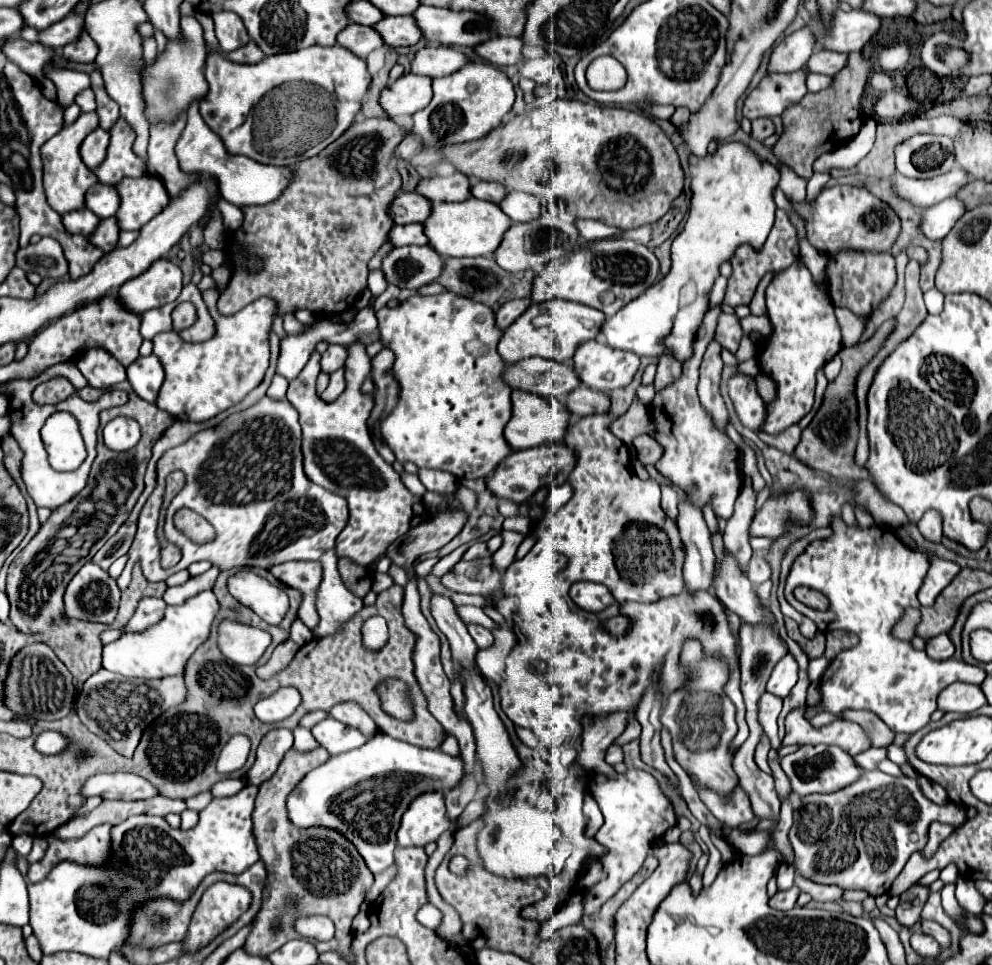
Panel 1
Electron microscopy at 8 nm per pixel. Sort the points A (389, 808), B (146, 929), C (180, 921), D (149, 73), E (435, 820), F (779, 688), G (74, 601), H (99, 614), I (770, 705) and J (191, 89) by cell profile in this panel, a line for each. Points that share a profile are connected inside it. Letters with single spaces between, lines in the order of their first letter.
A
B C
D J
E
F
G H
I

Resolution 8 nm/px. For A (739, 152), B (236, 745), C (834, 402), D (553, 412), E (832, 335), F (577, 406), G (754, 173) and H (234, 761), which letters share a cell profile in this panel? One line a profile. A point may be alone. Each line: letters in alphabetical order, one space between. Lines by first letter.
A G
B H
C
D
E
F

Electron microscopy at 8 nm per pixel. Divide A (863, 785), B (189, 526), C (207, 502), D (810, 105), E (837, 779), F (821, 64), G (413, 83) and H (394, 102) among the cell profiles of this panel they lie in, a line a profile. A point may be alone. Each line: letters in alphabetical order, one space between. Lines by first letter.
A
B
C
D
E
F
G H

